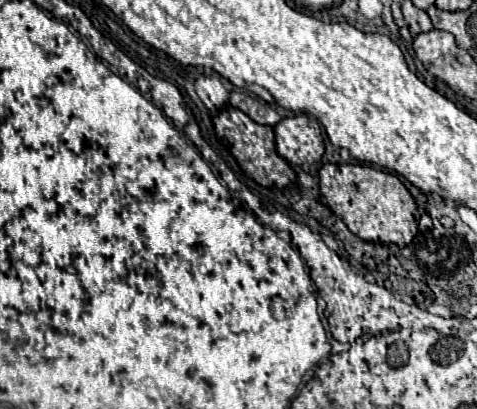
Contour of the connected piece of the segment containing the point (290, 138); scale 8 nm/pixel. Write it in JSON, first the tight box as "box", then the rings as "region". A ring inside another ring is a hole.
{"box":[275,114,325,166],"region":[[[299,114],[299,116],[293,116],[293,118],[285,118],[281,120],[277,126],[275,126],[275,144],[277,144],[277,152],[293,166],[301,166],[303,162],[309,162],[309,164],[315,164],[321,160],[323,152],[325,152],[325,146],[323,146],[323,136],[321,136],[321,130],[319,126],[315,124],[313,126],[313,120],[305,114]]]}

